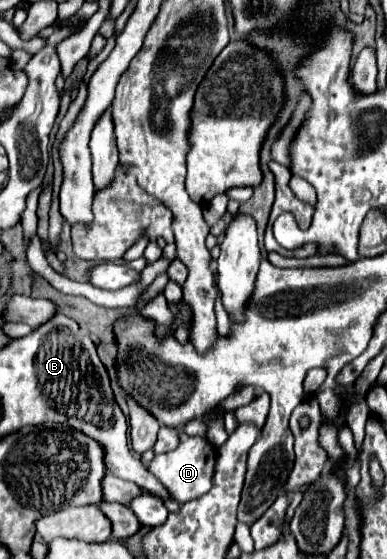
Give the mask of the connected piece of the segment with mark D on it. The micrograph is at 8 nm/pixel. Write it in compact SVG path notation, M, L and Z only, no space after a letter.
M183 432L179 448L175 448L173 452L157 454L153 458L149 470L155 478L159 478L159 482L165 488L169 488L173 500L177 500L179 504L185 504L189 500L195 500L195 498L203 496L213 486L211 480L213 480L213 474L215 474L215 460L217 460L217 450L213 448L213 444L207 438L187 436Z

